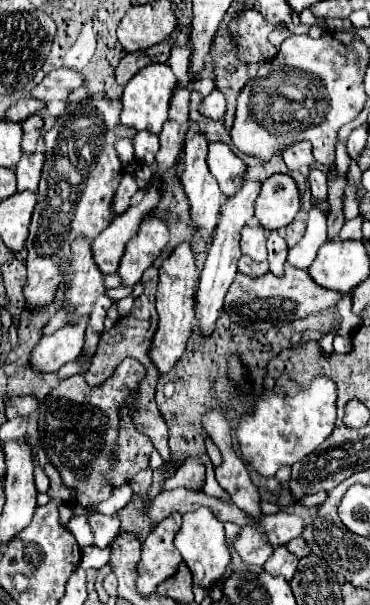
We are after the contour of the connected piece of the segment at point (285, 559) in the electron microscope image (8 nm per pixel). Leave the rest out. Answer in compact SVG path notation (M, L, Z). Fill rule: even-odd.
M280 546L280 548L274 548L274 554L268 558L268 562L264 564L264 568L274 574L274 576L282 576L286 578L288 582L292 580L294 572L296 572L296 566L298 566L298 558L294 554L288 552L286 546Z

